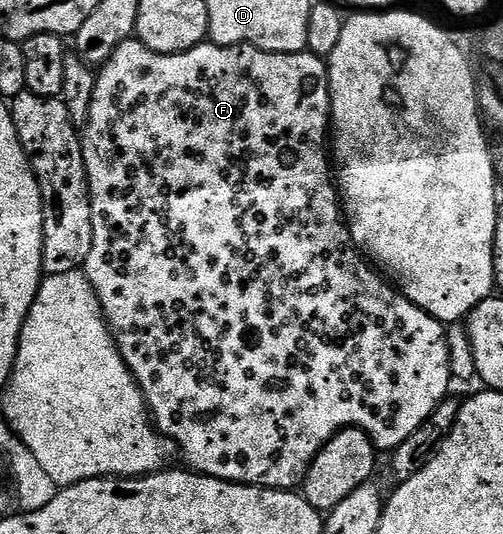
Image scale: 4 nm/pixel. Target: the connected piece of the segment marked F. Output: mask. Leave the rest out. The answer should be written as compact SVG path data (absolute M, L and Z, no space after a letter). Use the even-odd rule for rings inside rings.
M132 37L123 44L119 44L119 48L115 48L115 52L107 59L105 65L100 67L97 74L95 96L91 100L91 112L81 134L81 151L87 168L89 199L93 213L93 247L91 256L87 256L83 269L89 277L90 284L95 288L105 322L117 342L127 368L132 372L133 379L137 381L137 387L143 392L145 405L149 407L157 429L163 437L175 444L180 457L181 454L185 457L184 465L190 471L206 474L208 478L221 478L225 482L240 482L247 486L263 486L271 490L293 490L302 485L313 458L324 448L326 442L331 441L340 430L350 428L364 430L372 438L373 445L378 451L392 452L399 444L403 444L403 440L407 440L407 436L411 436L411 432L415 432L429 420L438 404L445 401L450 393L449 382L454 381L449 363L449 335L446 323L435 320L430 314L423 312L423 308L411 304L411 300L404 298L376 269L369 270L370 263L362 257L353 244L353 238L349 235L349 227L343 221L343 211L339 205L335 178L331 173L331 158L327 153L327 139L331 134L330 108L329 67L326 59L317 58L308 52L272 54L244 44L240 46L202 44L182 54L160 54L151 52L151 48L147 48L137 41L136 37Z

